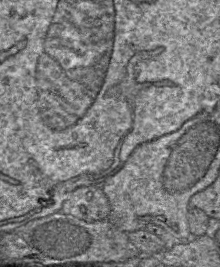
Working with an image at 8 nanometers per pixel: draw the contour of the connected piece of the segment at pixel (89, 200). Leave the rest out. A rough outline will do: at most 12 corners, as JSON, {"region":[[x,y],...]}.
{"region":[[101,184],[75,189],[60,212],[86,222],[107,219]]}

